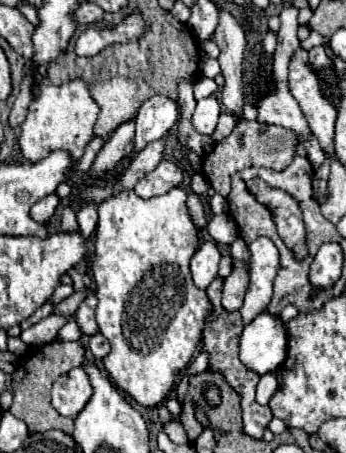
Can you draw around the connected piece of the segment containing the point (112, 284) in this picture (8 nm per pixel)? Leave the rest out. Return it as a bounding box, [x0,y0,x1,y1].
[92,188,210,408]

